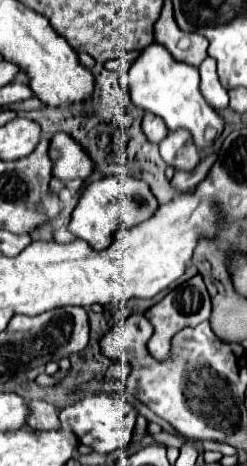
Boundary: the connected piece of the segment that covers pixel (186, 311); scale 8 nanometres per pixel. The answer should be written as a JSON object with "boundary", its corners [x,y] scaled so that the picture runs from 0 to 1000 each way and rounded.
{"boundary":[[[798,588],[798,592],[765,597],[757,605],[725,609],[717,618],[700,618],[660,644],[644,644],[628,657],[611,657],[587,670],[587,682],[619,700],[619,725],[595,734],[603,760],[619,760],[628,768],[668,773],[668,764],[684,764],[684,751],[692,751],[700,717],[725,712],[733,704],[798,700],[806,691],[846,687],[846,678],[854,678],[854,639],[846,639],[846,627],[838,627],[830,609],[822,609],[822,597]]]}

